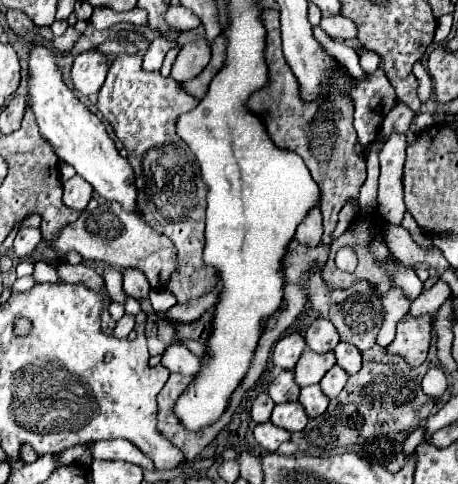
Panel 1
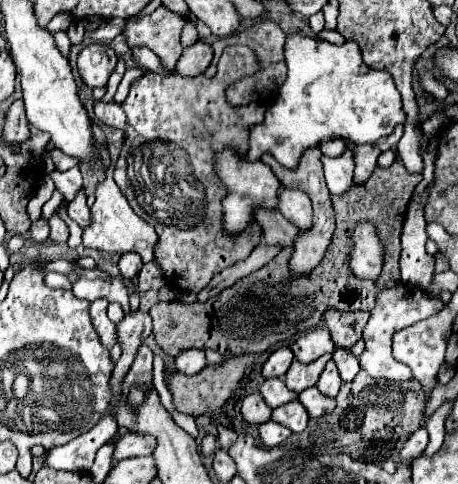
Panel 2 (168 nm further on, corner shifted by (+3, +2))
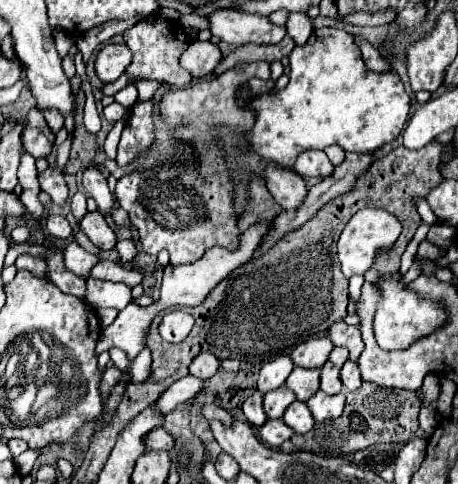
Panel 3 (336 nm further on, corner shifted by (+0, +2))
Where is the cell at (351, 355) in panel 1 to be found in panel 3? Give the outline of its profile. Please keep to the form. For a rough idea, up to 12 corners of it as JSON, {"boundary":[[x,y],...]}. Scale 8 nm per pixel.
{"boundary":[[354,360],[342,366],[346,390],[360,386],[360,368]]}

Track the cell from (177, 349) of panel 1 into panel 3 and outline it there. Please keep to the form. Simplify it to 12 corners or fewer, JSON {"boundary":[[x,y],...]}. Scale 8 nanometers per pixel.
{"boundary":[[198,354],[190,374],[200,380],[214,376],[220,360],[214,354]]}

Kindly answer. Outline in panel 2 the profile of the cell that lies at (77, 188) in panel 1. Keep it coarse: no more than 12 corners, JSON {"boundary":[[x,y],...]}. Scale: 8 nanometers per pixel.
{"boundary":[[81,190],[67,204],[69,216],[81,226],[91,224],[91,210]]}

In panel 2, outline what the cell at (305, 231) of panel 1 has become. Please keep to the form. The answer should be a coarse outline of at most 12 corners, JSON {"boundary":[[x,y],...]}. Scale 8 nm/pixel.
{"boundary":[[279,188],[277,208],[299,230],[311,226],[303,190]]}

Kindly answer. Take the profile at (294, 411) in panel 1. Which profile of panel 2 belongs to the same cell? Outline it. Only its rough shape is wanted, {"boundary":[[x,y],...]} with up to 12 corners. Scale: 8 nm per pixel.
{"boundary":[[301,402],[275,408],[271,420],[303,432],[309,416]]}

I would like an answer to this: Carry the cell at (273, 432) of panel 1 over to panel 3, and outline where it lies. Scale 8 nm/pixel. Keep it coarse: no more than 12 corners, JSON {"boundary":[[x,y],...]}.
{"boundary":[[268,420],[260,428],[270,448],[280,448],[294,432],[282,420]]}

